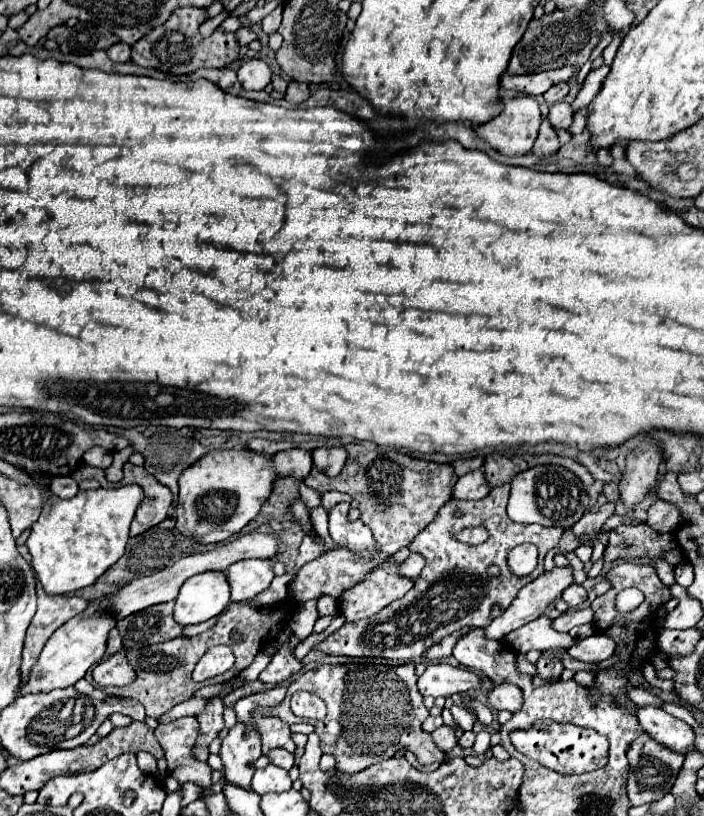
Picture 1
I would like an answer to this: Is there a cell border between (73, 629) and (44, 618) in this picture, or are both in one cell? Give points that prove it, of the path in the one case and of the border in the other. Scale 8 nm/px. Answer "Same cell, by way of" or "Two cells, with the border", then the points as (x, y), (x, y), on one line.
Two cells, with the border (23, 681), (26, 680), (35, 666), (49, 637), (63, 623), (81, 614)

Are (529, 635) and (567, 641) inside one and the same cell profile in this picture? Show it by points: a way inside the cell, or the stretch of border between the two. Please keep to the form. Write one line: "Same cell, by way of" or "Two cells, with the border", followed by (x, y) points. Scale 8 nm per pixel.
Same cell, by way of (548, 637)

